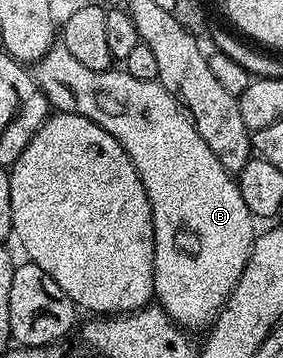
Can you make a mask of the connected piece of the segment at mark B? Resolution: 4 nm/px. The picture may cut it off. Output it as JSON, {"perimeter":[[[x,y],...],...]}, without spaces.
{"perimeter":[[[60,44],[53,45],[32,67],[31,73],[54,111],[81,114],[99,124],[99,128],[111,132],[111,136],[123,144],[139,172],[153,209],[153,292],[156,301],[178,326],[190,331],[200,326],[208,327],[231,296],[239,276],[243,276],[255,237],[255,219],[247,204],[243,204],[236,177],[215,160],[215,152],[207,148],[203,136],[194,128],[192,118],[160,82],[135,80],[135,76],[123,68],[103,72],[83,68],[83,64]]]}

